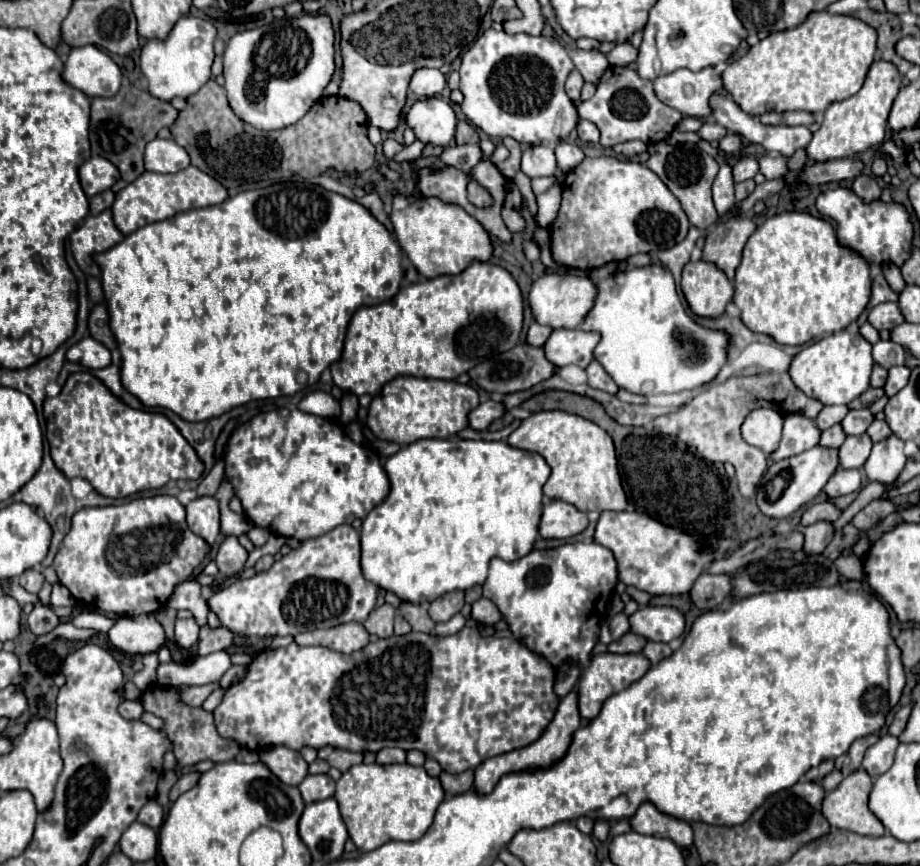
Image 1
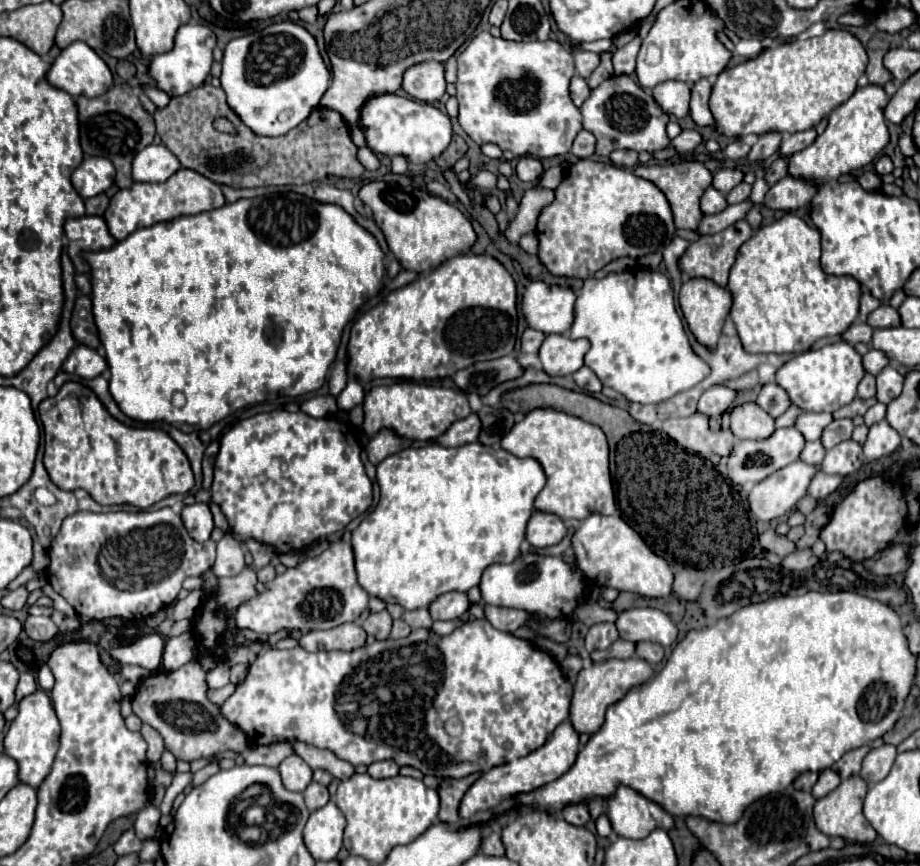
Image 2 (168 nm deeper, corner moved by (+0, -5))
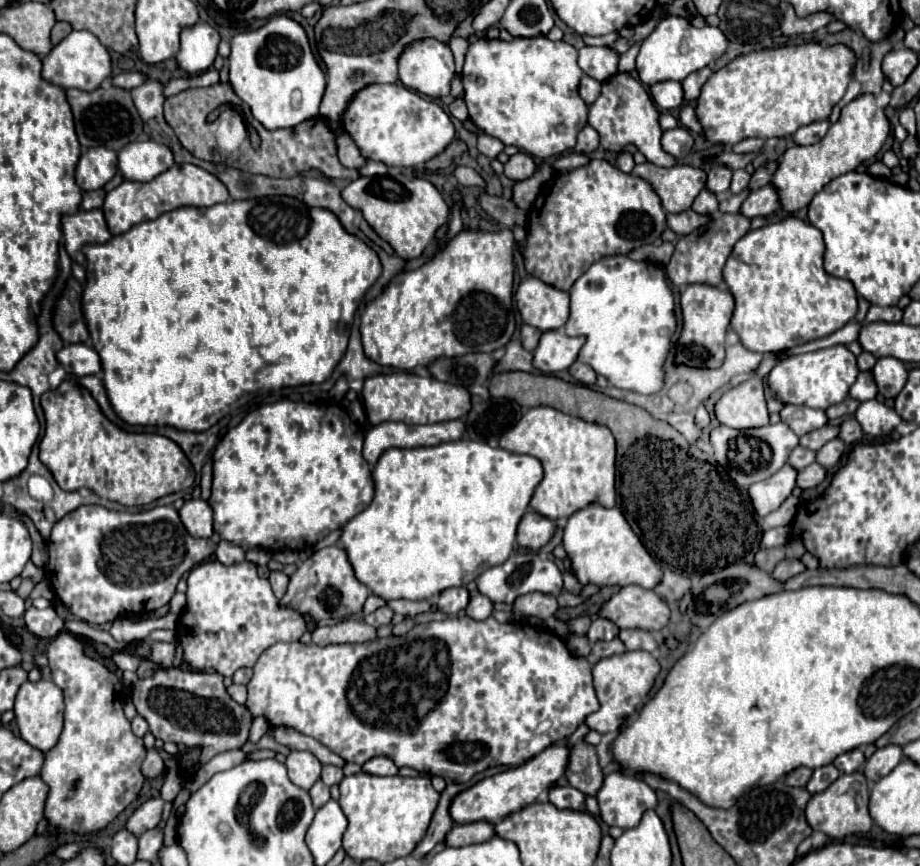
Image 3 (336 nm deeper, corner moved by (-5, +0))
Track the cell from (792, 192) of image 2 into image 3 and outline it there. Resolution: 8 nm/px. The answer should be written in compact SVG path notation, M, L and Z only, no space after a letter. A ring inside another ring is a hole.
M767 185L767 187L761 187L757 191L751 191L751 195L743 201L743 207L741 207L741 213L747 215L749 219L761 215L761 217L767 217L771 215L773 211L777 211L781 205L781 197L779 193L775 191L773 185Z

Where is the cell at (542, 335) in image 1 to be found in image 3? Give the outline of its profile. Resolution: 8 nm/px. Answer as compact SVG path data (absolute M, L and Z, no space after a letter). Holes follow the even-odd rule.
M523 325L521 327L521 343L527 351L535 351L535 347L539 345L539 339L541 339L541 331L537 327L531 327L531 325Z

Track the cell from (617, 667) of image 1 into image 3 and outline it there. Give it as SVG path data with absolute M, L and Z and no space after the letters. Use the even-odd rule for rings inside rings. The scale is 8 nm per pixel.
M625 651L621 655L611 655L595 663L593 665L593 685L595 685L595 693L597 693L601 707L597 713L587 715L585 725L589 729L599 731L601 735L617 733L623 719L627 715L633 715L643 705L643 699L651 691L657 673L659 673L659 663L647 651Z

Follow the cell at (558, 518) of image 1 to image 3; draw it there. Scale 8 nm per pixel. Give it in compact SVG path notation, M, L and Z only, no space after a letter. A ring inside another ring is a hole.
M527 509L517 529L517 543L527 549L541 549L555 535L555 521Z

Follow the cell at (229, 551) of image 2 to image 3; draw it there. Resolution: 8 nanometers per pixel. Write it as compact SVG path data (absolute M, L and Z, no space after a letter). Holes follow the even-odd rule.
M221 541L221 543L217 545L215 557L217 557L217 561L221 561L223 565L233 565L233 563L245 561L245 551L243 551L239 545L233 545L233 543L229 543L229 541Z

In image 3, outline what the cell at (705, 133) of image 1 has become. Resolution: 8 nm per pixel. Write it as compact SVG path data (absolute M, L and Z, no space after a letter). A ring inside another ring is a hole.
M677 127L671 131L663 133L663 149L673 155L675 159L683 159L685 153L689 153L693 149L695 139L691 137L691 133L685 127Z

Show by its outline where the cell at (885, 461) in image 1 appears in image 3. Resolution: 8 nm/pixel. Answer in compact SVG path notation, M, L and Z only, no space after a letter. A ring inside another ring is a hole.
M877 399L861 403L855 417L861 423L863 431L875 439L889 437L901 423L901 417L895 413L895 409L879 403Z

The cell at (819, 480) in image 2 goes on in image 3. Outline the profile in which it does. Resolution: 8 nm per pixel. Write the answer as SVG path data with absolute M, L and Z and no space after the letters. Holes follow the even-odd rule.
M811 463L809 467L805 467L805 469L799 471L797 487L801 487L801 489L813 489L821 481L825 481L825 477L827 477L827 469L821 467L819 463Z

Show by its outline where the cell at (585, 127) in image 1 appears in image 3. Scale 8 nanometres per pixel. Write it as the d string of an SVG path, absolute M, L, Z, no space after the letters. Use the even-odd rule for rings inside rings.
M583 127L577 135L577 145L575 145L575 151L577 153L585 153L585 155L591 155L595 149L599 147L599 135L593 127Z

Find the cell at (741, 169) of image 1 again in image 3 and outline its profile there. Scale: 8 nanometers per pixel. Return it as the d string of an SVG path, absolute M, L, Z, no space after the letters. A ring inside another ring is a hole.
M713 165L709 171L707 171L707 189L713 191L713 193L723 193L729 189L731 185L731 175L733 171L725 165Z

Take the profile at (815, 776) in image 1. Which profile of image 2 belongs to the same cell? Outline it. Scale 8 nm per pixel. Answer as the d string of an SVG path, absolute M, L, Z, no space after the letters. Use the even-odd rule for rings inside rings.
M804 772L804 774L800 774L800 776L794 780L794 788L810 792L812 786L816 784L816 780L818 780L818 774L816 774L816 772Z

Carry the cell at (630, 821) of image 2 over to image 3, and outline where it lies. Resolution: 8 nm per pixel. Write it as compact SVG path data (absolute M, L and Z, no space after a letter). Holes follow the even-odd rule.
M619 771L605 777L597 801L601 819L621 829L637 827L643 813L657 807L657 795L645 781Z

